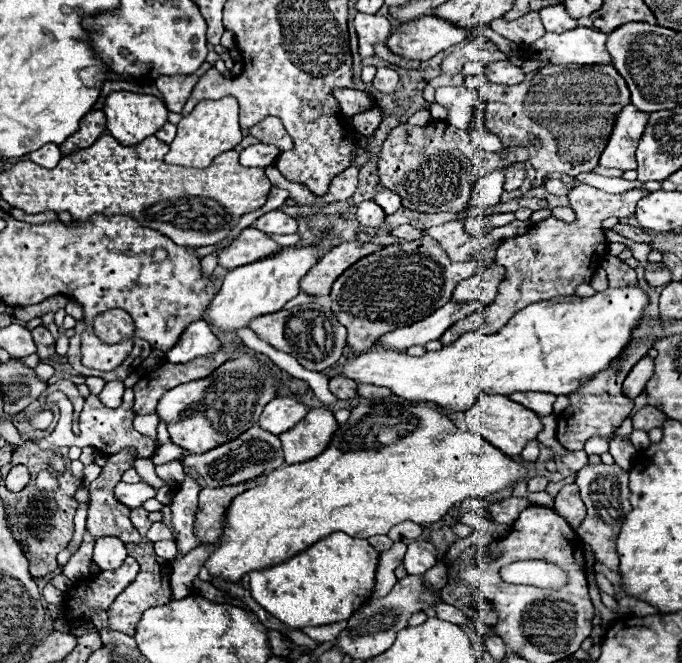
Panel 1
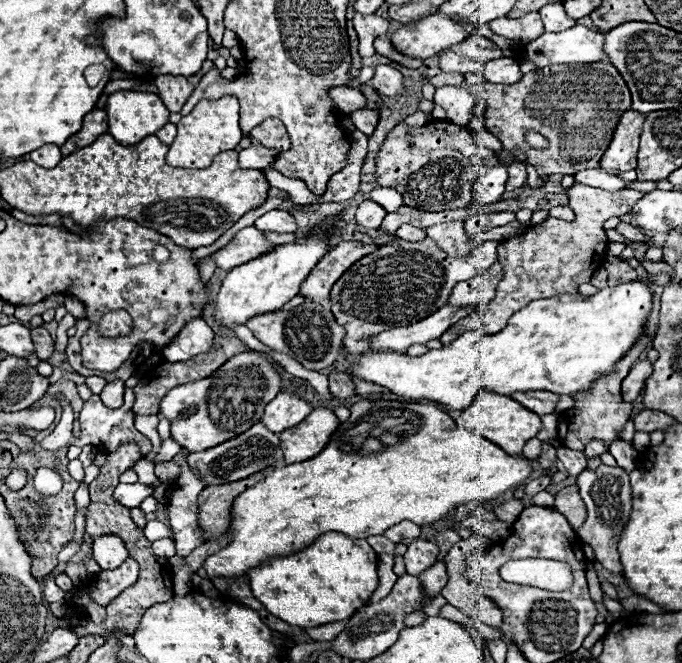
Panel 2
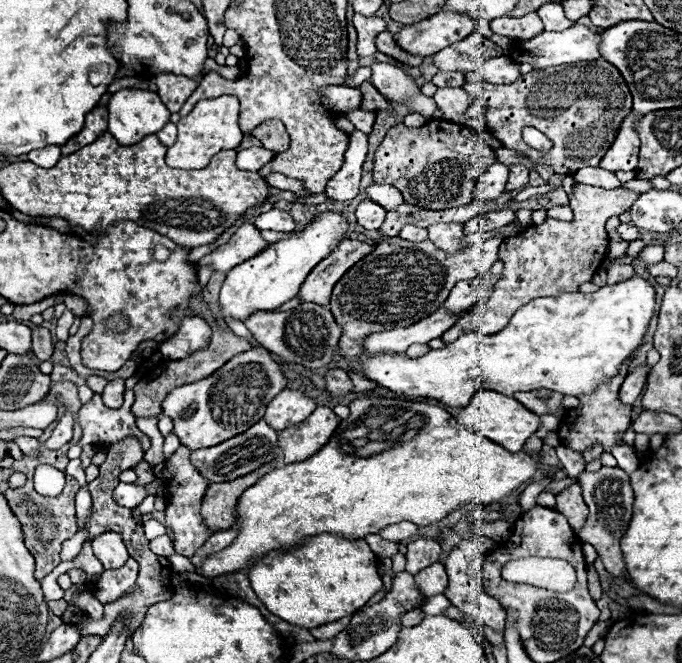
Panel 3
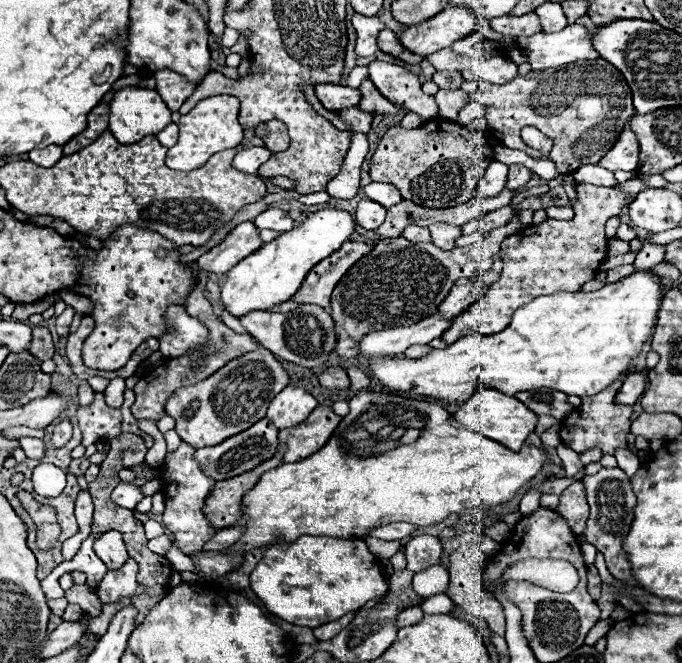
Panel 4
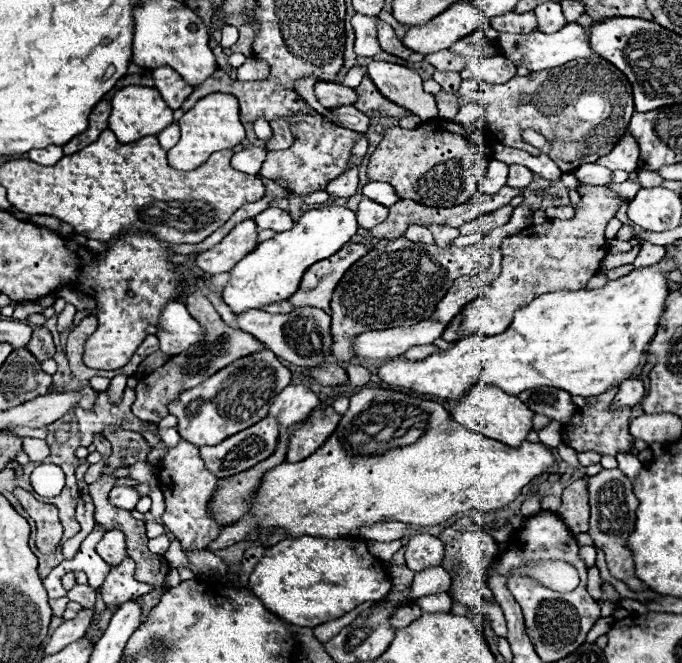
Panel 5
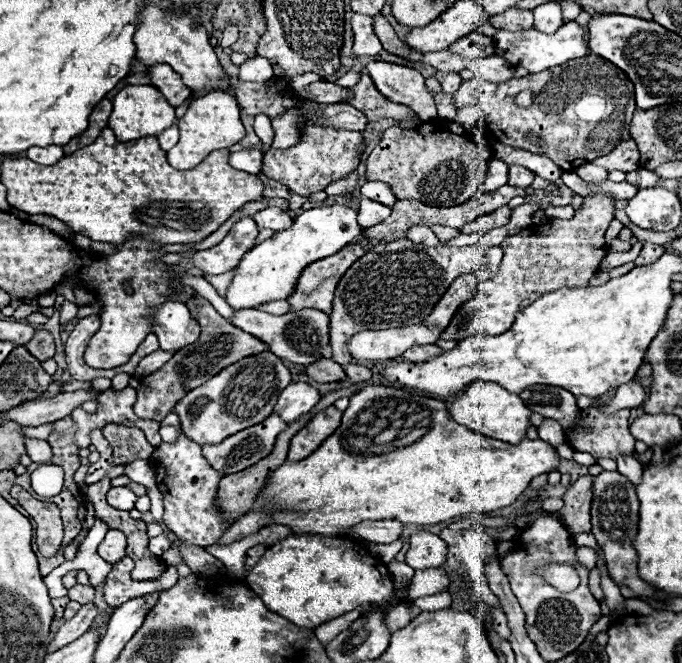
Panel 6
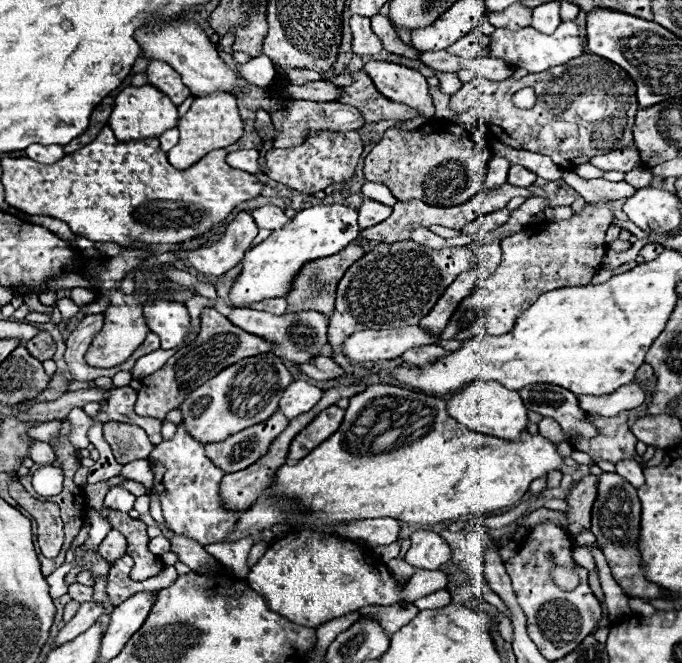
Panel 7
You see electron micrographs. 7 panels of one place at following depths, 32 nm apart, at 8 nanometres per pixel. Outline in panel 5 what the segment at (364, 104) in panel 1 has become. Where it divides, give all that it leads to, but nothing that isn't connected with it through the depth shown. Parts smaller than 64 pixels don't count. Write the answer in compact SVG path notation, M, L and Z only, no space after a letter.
M316 82L314 84L314 94L316 94L318 102L326 108L354 104L354 98L356 98L356 92L352 88L340 86L336 82Z

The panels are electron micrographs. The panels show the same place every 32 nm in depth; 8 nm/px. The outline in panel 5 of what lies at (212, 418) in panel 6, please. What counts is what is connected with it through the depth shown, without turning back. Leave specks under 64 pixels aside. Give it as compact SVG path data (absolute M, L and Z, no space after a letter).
M260 350L232 362L200 386L182 392L182 396L170 404L170 414L178 418L178 432L182 438L196 446L214 446L266 418L274 396L288 384L290 370L282 366L270 350Z

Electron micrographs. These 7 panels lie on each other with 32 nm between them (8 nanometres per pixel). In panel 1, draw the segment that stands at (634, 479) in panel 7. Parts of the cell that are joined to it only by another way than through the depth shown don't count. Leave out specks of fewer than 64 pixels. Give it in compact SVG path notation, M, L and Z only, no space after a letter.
M614 438L610 440L610 454L614 456L616 464L624 470L630 472L630 468L634 466L634 458L636 458L636 448L630 444L630 440L624 438Z

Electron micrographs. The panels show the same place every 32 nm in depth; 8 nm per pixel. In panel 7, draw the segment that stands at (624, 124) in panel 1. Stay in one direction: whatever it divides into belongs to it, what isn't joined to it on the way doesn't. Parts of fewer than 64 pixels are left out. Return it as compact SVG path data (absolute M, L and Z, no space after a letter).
M626 148L626 150L614 150L610 154L602 154L596 156L592 160L588 160L592 166L600 168L600 170L618 170L618 172L630 172L634 170L638 164L638 152L636 148Z

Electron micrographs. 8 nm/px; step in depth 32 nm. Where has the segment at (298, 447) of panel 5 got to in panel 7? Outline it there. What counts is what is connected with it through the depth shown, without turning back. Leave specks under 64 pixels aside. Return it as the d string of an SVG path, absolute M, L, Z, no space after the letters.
M330 406L324 412L320 412L290 444L290 452L288 452L288 460L296 462L300 458L304 458L310 450L314 450L318 444L322 444L326 438L330 438L342 424L344 420L344 412L338 406Z

